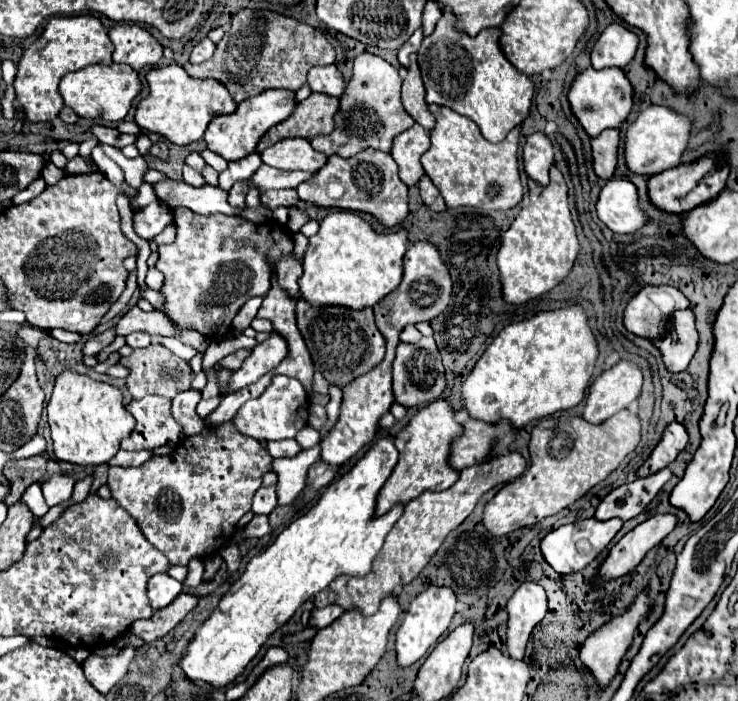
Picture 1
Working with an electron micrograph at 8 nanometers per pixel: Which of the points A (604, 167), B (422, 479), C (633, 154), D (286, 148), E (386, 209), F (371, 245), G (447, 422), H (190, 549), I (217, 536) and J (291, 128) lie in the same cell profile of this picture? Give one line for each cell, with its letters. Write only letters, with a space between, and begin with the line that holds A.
A
B G
C
D
E
F
H I
J

